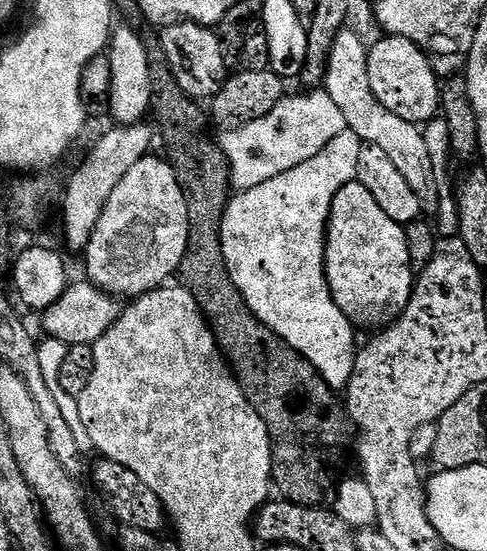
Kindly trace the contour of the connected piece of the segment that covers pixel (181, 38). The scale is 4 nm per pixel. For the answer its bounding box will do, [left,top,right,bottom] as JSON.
[159,20,230,100]

